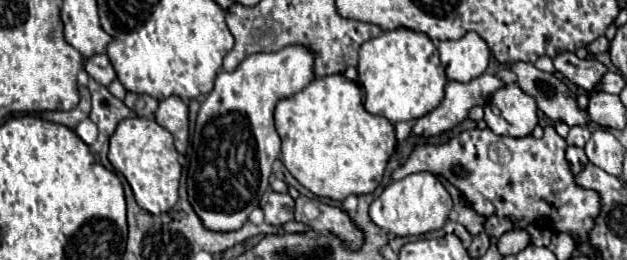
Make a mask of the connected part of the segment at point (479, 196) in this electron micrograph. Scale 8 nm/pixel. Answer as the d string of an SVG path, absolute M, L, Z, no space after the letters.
M547 126L543 138L533 138L533 136L525 136L525 138L511 138L511 136L497 136L493 134L489 128L479 130L465 130L459 136L455 136L453 140L449 140L447 144L441 146L431 146L431 144L423 144L417 146L413 150L413 154L409 156L409 160L399 166L397 170L391 172L393 180L401 180L413 172L433 172L433 174L443 174L451 184L457 186L459 192L463 192L463 196L473 204L473 210L483 214L483 216L509 216L515 222L515 228L527 228L531 222L537 220L547 220L551 222L551 228L559 230L559 232L567 232L577 240L587 240L587 234L593 226L595 216L599 214L599 196L593 190L583 190L573 182L573 174L569 170L569 164L565 160L565 148L567 142L555 134L555 128Z

